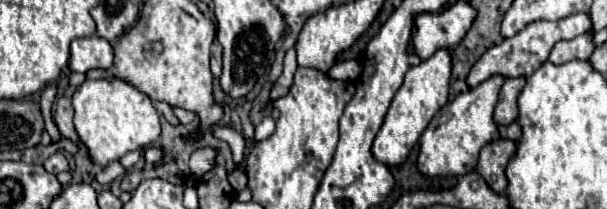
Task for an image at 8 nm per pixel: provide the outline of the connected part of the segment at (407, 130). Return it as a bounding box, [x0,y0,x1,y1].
[371,50,451,166]

